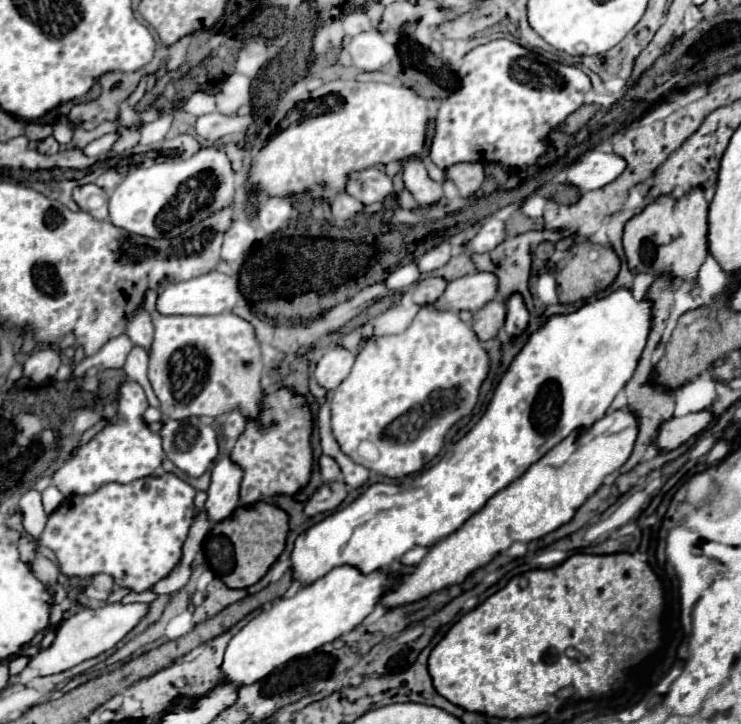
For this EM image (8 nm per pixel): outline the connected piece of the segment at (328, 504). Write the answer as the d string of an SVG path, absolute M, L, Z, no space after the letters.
M343 481L327 483L311 495L309 503L305 505L305 515L317 515L323 511L333 511L345 501L345 497L347 497L347 485Z

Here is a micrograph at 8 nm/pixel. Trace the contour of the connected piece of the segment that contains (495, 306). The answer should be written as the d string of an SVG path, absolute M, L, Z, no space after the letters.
M493 299L485 309L479 309L473 317L473 329L481 341L493 339L503 327L507 315L507 305L503 299Z

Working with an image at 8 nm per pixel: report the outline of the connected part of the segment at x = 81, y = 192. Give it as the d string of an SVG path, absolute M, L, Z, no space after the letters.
M93 183L77 187L73 191L73 201L83 211L93 215L95 219L107 219L107 193L105 193L105 189L97 187Z

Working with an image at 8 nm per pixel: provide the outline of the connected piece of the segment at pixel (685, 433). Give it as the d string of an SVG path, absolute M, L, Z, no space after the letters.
M709 409L689 413L685 417L669 419L667 423L661 425L655 441L663 451L671 451L671 449L679 447L681 443L685 443L689 437L703 431L711 421L713 421L713 413Z

